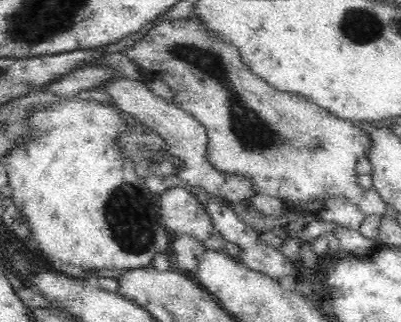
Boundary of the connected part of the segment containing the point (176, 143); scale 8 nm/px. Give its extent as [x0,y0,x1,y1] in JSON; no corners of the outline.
[98,78,256,203]

